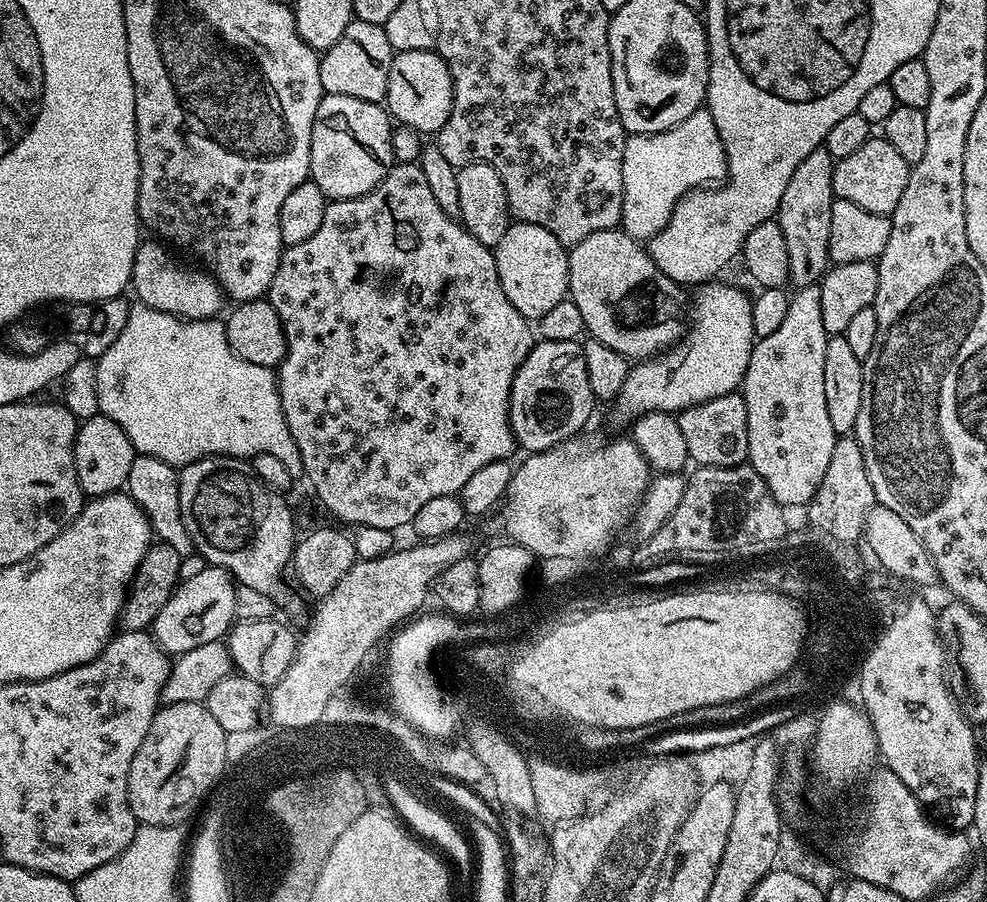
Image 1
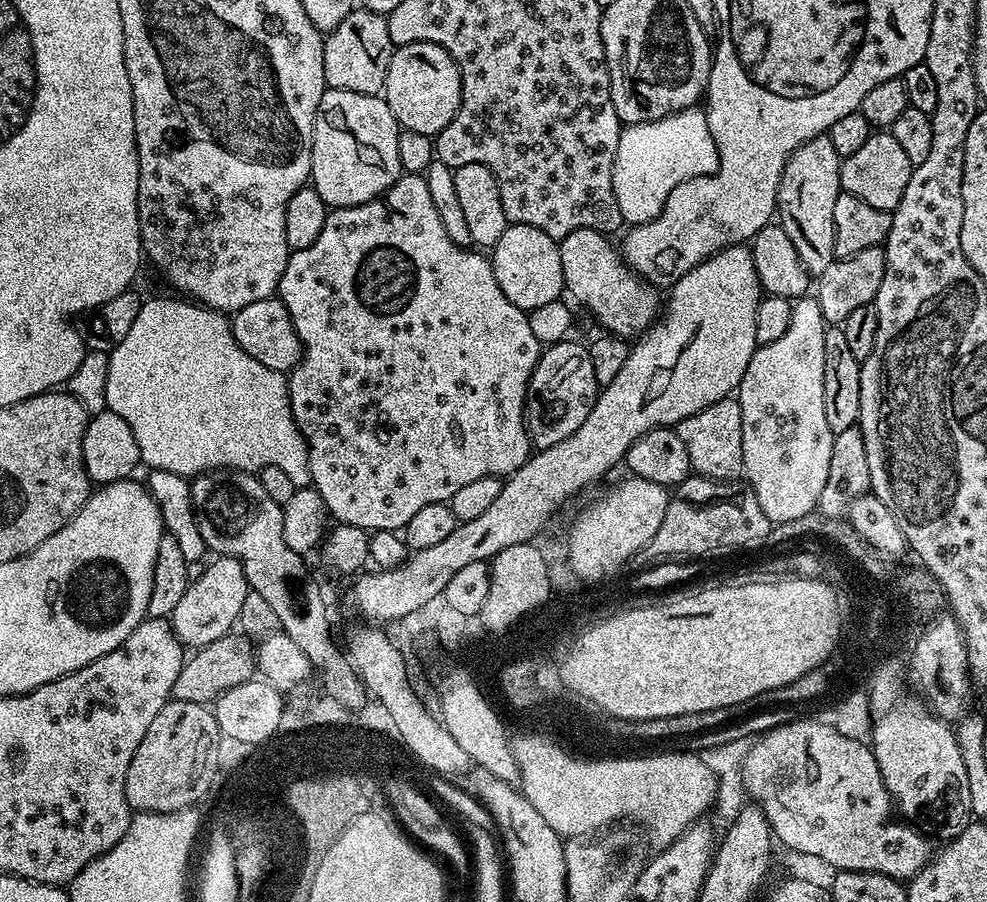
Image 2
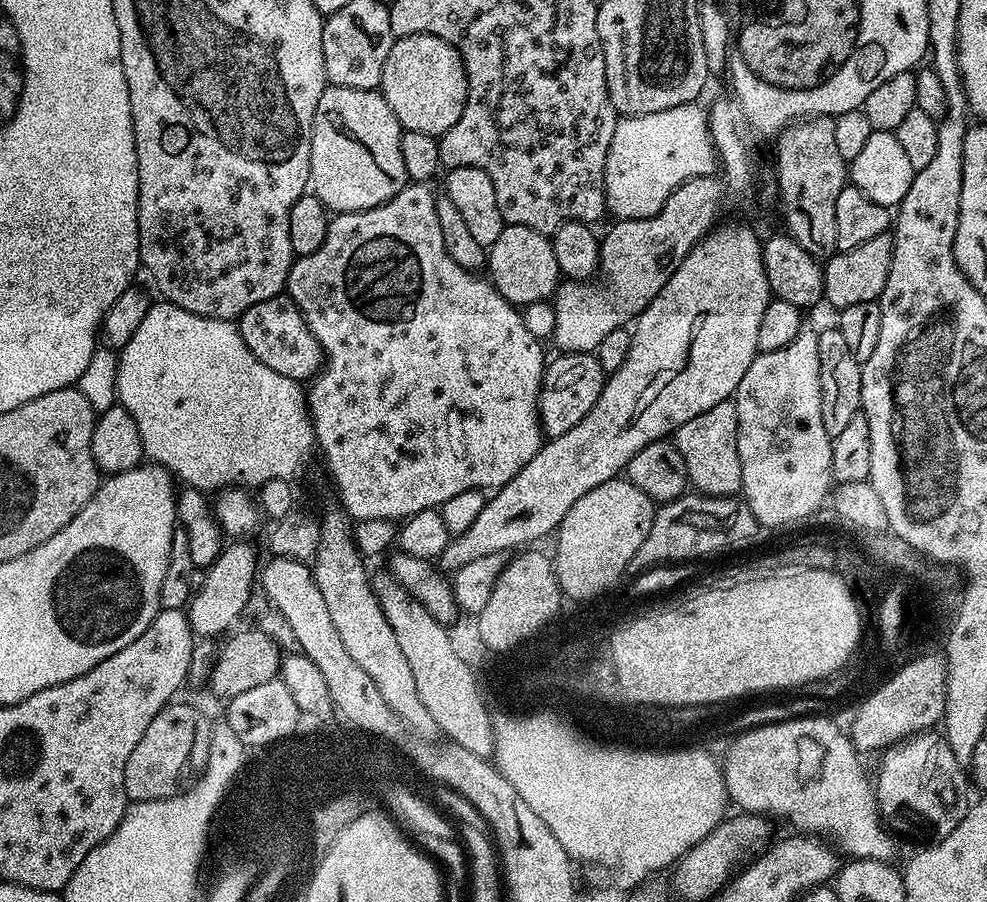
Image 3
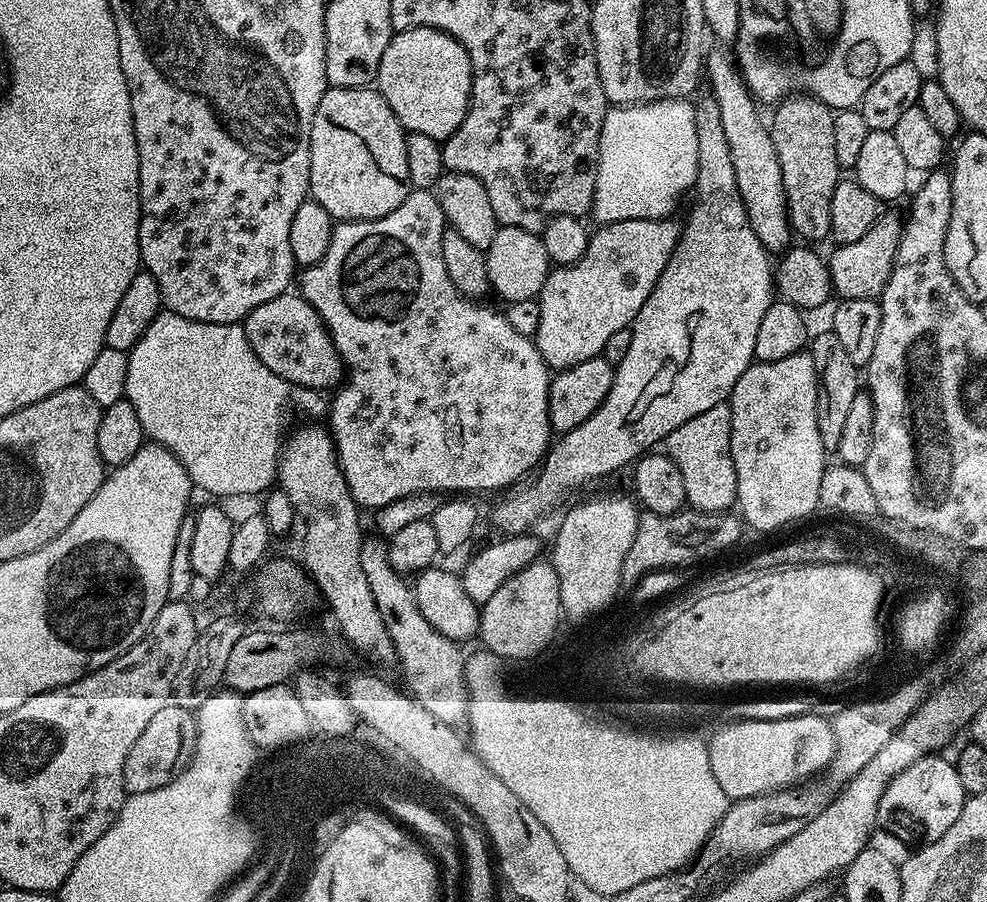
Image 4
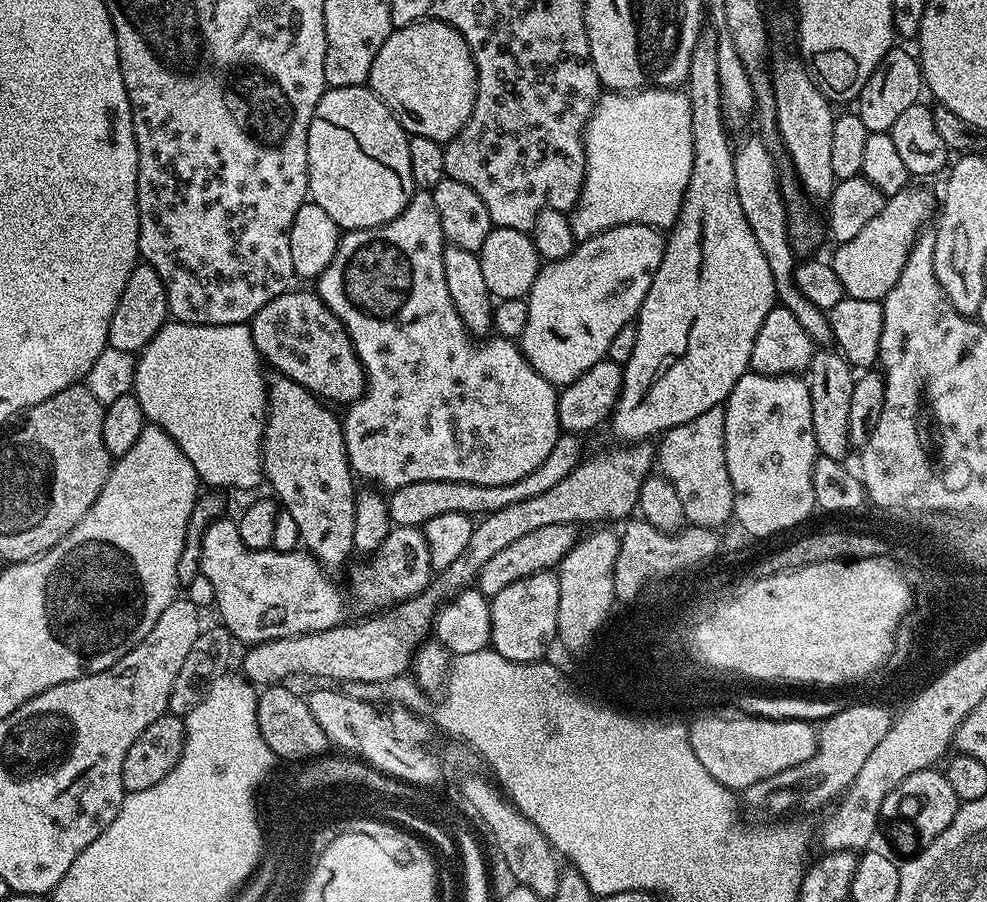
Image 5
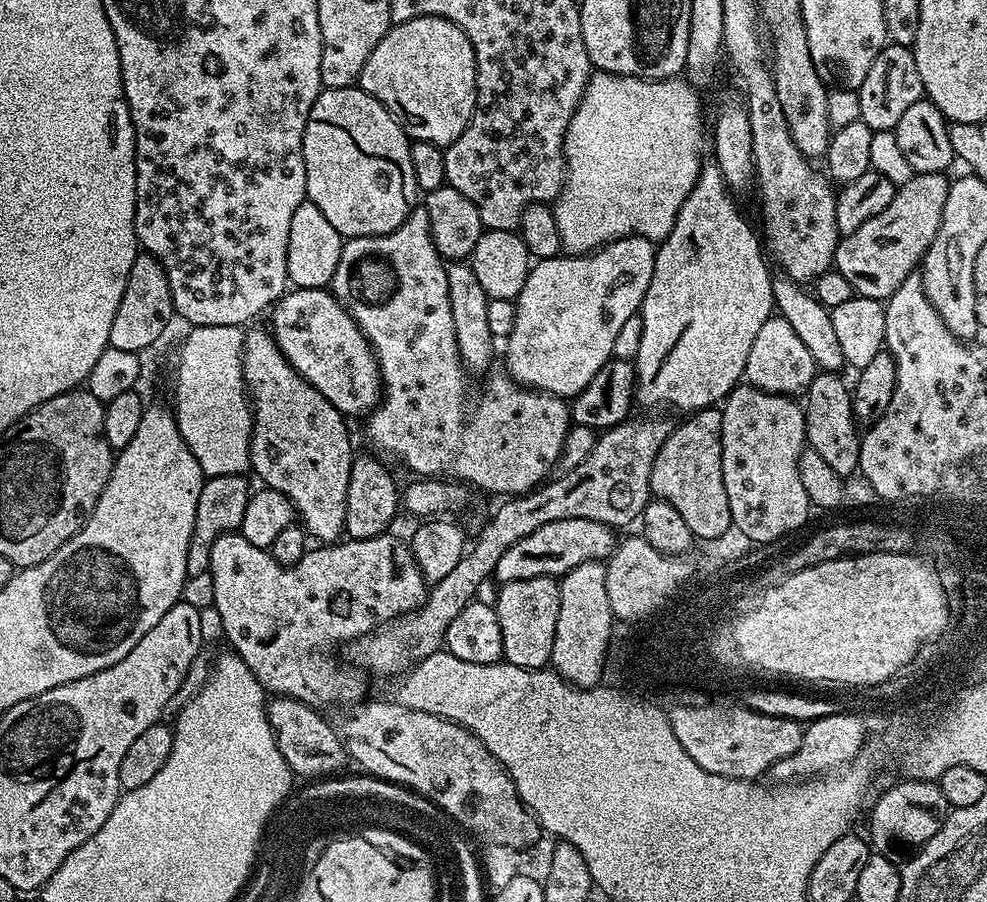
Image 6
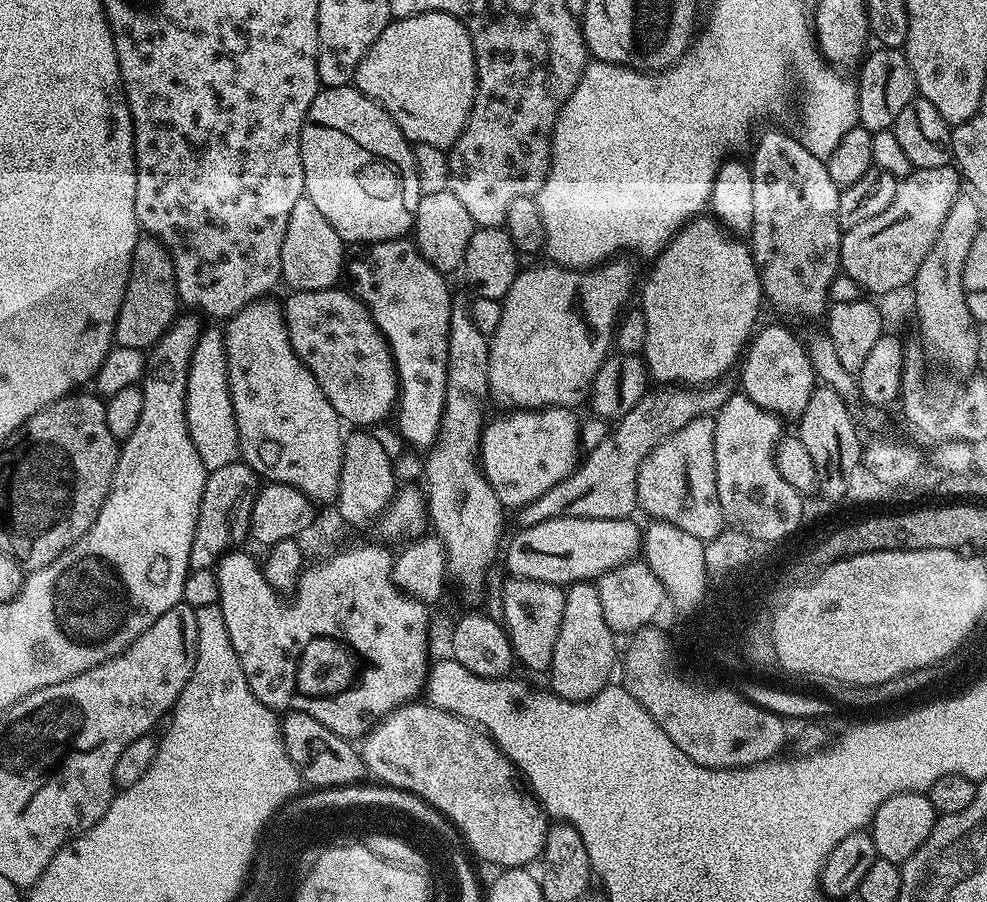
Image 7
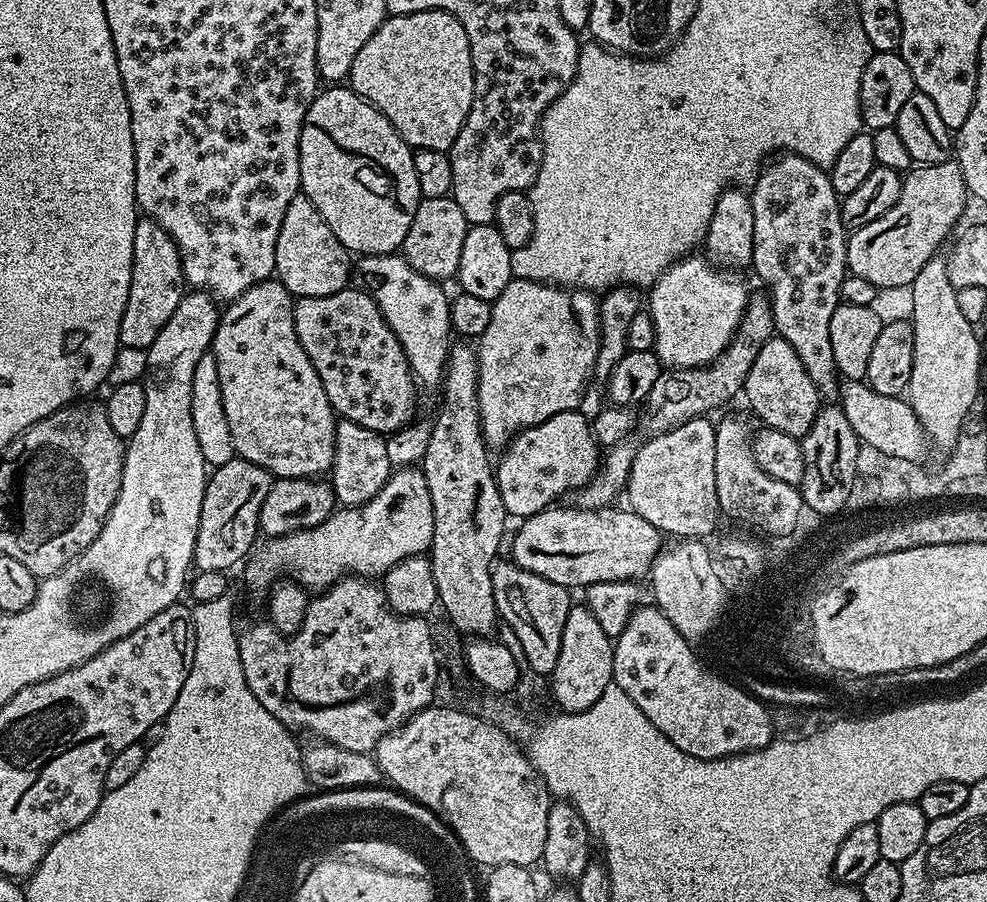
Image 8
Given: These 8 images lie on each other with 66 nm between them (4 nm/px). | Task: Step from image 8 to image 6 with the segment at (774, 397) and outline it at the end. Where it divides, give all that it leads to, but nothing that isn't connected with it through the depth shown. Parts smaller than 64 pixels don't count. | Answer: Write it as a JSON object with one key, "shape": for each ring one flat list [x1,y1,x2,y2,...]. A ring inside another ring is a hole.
{"shape":[[779,314,769,316,767,322,758,330,754,342,750,346,750,354,746,357,743,379,756,388,766,392,776,392,780,396,799,397,810,386,818,369,810,350,798,338,797,332,790,327,790,322]]}

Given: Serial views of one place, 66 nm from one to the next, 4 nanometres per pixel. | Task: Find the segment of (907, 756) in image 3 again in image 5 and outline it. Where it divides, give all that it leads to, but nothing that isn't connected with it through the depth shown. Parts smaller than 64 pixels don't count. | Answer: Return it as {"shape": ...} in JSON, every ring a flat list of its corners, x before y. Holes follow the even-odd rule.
{"shape":[[935,767,923,768,910,774,910,778,906,778,897,788,890,790,890,794,886,794,880,811,883,835,885,832,892,839,892,844,901,852,901,857,911,858,921,852,931,840,938,838,938,834,942,834,946,826,950,826,957,807,954,789,943,771]]}

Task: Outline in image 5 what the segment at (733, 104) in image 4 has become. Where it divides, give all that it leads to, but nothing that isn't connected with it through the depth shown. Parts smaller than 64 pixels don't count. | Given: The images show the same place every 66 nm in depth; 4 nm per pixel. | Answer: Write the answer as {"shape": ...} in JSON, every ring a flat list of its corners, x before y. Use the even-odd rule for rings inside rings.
{"shape":[[756,134,746,137,741,144,735,145,734,186,738,190,738,198,742,202,742,214,746,214,746,222,750,222,750,231,754,233,754,238,758,241,762,254,766,254,770,274,774,274,777,301,786,310,790,310,790,314,794,314,794,318,798,318,802,330,806,330,806,334,810,334,813,345,828,346,833,343,833,339,827,311,814,306,814,302,810,302,810,298,806,298,796,285,798,256,795,256,797,253,794,251,792,240,788,237,788,209,784,202,782,180,776,177,776,160,767,147,771,148]]}

